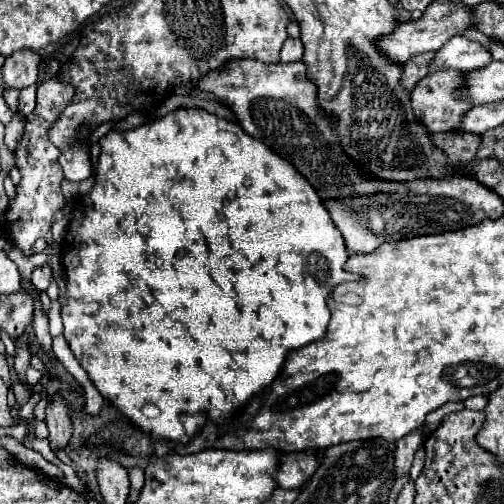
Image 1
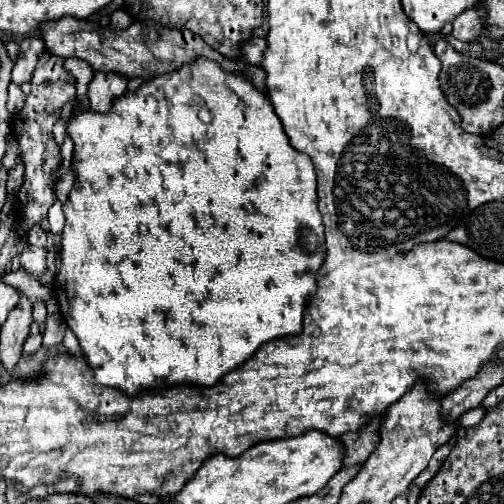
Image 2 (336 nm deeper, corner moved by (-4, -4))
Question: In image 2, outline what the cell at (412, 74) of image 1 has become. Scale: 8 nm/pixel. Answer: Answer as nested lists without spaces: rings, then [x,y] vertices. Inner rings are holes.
[[[470,8],[464,10],[454,22],[452,22],[452,38],[464,40],[464,42],[476,42],[478,34],[482,32],[482,20],[484,20],[484,10],[480,8]]]

